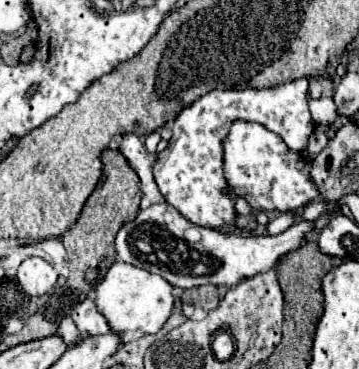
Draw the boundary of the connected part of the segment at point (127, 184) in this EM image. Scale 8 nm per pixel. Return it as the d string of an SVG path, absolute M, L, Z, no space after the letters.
M106 149L102 153L102 161L104 161L104 173L96 191L86 201L78 223L62 237L62 243L68 253L68 265L70 265L68 287L82 291L86 295L96 287L96 283L102 281L106 269L110 269L110 265L114 263L116 257L114 237L124 223L132 221L138 215L140 199L142 199L138 173L134 173L134 169L126 165L126 157L122 157L122 153Z

